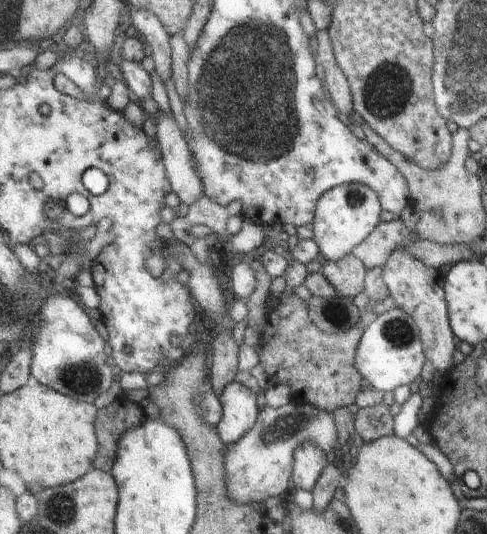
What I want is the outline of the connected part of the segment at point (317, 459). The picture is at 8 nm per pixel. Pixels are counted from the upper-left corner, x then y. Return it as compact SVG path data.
M304 441L294 453L294 471L290 475L290 484L311 491L329 462L326 461L326 452L316 442Z

